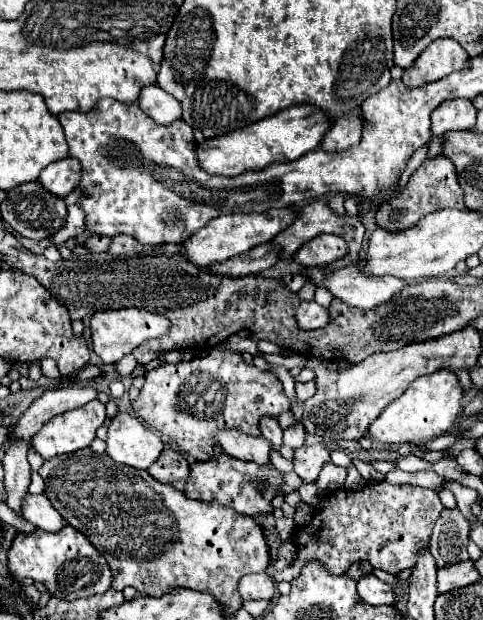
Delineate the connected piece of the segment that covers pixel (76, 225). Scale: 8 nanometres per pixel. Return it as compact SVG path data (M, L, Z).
M71 205L71 207L69 207L69 213L67 213L67 225L65 225L61 231L57 231L57 235L49 237L49 241L59 247L59 245L63 245L69 237L79 237L83 231L85 231L85 229L83 229L83 213L81 213L81 209L79 209L77 205Z

